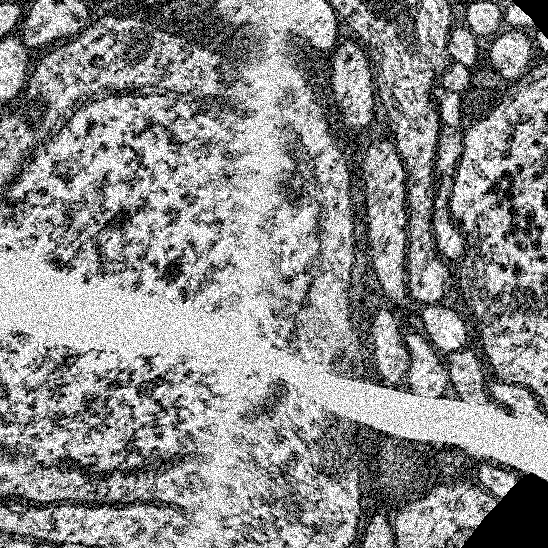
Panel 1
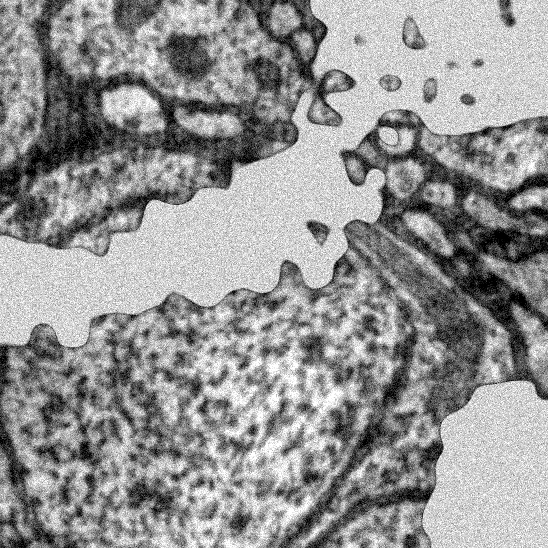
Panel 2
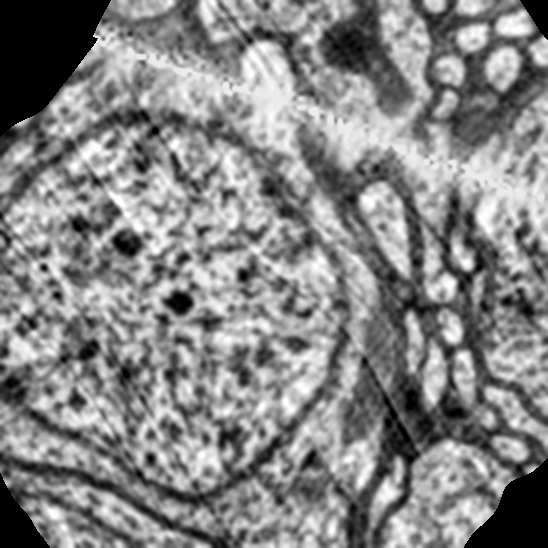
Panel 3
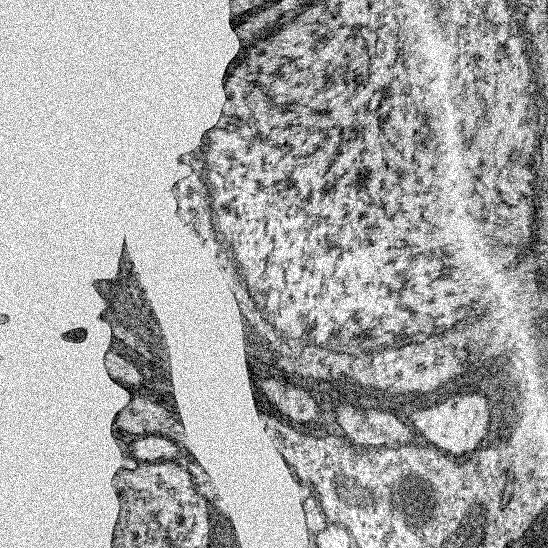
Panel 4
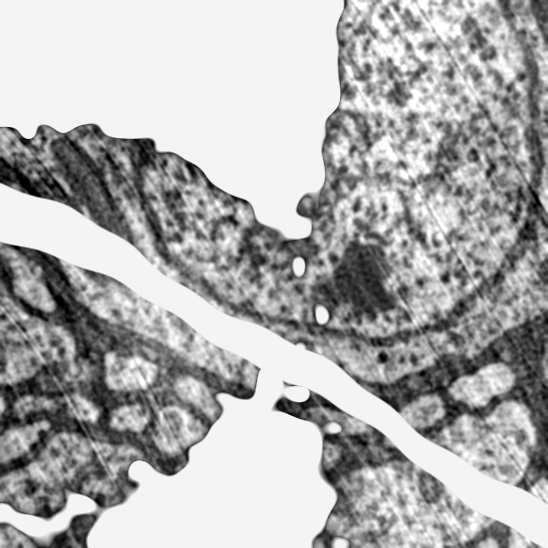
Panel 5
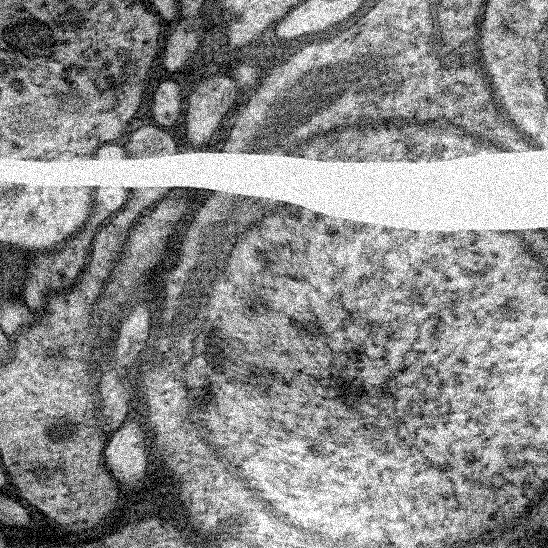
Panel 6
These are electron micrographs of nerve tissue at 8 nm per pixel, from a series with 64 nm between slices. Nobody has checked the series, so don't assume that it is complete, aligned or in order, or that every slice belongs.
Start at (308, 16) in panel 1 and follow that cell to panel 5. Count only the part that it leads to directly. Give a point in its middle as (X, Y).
(493, 379)

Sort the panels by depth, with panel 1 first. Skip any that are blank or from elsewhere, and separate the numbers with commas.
1, 3, 4, 2, 6, 5

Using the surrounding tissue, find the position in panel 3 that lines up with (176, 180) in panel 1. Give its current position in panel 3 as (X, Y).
(181, 221)

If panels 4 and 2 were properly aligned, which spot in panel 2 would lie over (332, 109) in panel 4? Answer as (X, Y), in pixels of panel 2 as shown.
(258, 437)

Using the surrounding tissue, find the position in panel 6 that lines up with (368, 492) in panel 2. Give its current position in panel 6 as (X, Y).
(482, 109)

